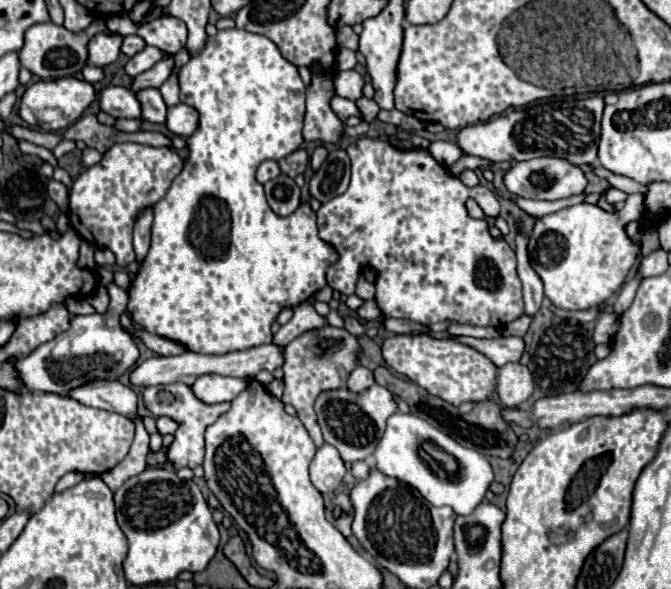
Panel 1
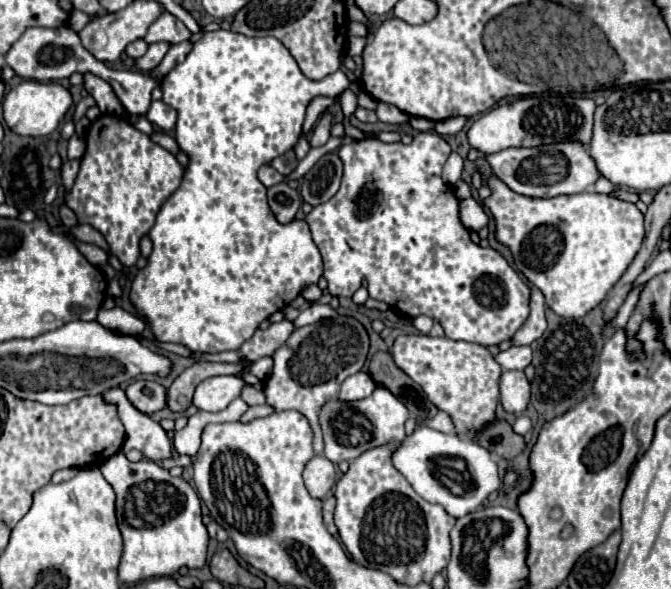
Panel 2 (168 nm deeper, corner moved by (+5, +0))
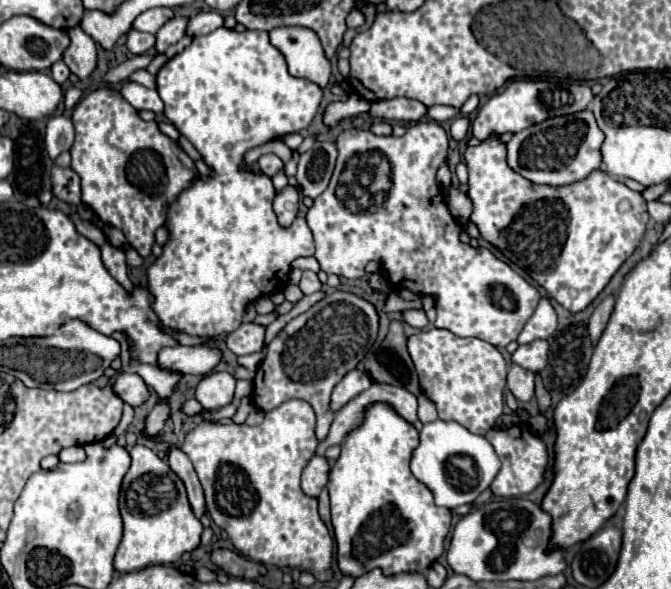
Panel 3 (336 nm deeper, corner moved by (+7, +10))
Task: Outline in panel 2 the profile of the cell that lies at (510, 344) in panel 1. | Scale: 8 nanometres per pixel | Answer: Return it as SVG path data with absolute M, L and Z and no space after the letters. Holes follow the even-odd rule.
M511 346L495 356L495 362L503 370L523 370L531 362L531 348L529 346Z

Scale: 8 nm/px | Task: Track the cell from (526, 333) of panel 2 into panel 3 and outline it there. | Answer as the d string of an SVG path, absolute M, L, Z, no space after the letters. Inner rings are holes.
M543 298L535 310L535 314L525 324L519 334L519 344L531 344L533 340L547 340L557 332L557 314L547 298Z

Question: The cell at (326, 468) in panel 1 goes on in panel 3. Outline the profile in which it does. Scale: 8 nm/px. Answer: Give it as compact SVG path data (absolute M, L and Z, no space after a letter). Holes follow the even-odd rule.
M313 456L309 460L309 464L303 470L301 476L301 488L307 496L317 498L319 492L323 490L323 486L327 484L327 476L329 476L329 464L325 458L321 456Z

